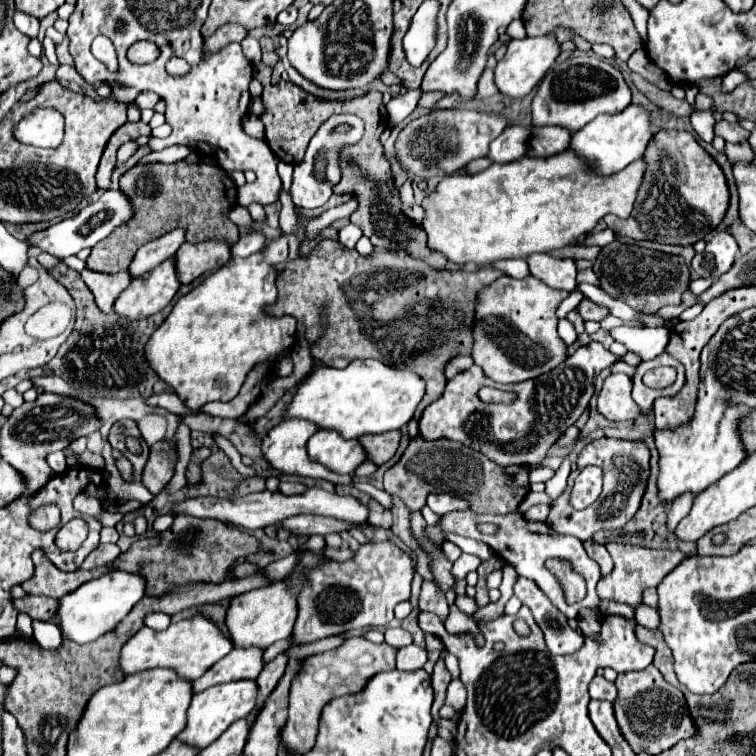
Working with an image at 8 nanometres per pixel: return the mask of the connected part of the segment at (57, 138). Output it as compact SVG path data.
M34 109L14 127L20 143L34 147L58 147L64 135L64 117L52 109Z

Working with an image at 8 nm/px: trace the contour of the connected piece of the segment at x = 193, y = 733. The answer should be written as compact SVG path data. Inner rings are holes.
M230 681L230 683L212 685L206 691L196 693L190 707L188 707L188 725L186 725L184 733L178 735L178 739L188 743L188 745L194 745L198 749L208 747L234 721L252 713L252 709L256 707L256 697L258 697L256 691L258 691L258 687L256 687L254 681Z

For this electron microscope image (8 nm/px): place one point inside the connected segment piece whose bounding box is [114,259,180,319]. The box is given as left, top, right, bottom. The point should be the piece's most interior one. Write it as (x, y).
(151, 293)

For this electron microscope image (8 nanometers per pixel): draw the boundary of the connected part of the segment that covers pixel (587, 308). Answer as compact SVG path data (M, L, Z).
M582 299L582 303L578 305L578 313L582 315L584 321L602 321L606 315L610 315L608 307L602 307L598 303L592 303L590 299Z

